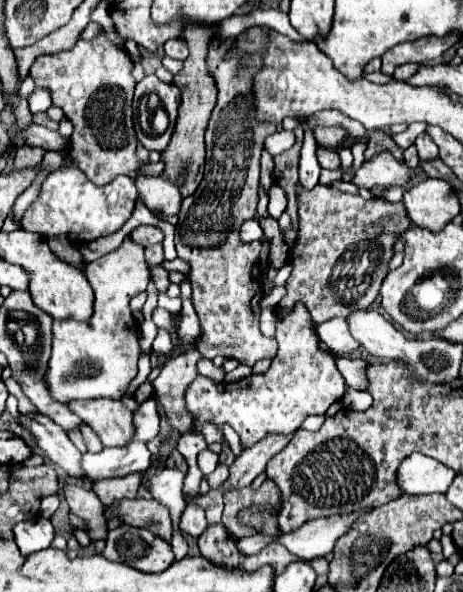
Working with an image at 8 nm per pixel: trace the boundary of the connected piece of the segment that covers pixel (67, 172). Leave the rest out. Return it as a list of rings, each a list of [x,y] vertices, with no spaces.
[[[77,164],[61,166],[43,182],[41,202],[33,204],[33,212],[23,216],[23,230],[37,232],[41,236],[59,236],[65,234],[75,246],[81,246],[99,236],[117,232],[125,220],[131,216],[137,200],[135,182],[127,176],[115,178],[109,186],[95,186]]]

